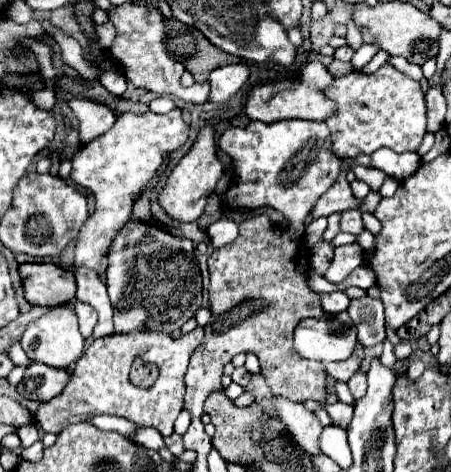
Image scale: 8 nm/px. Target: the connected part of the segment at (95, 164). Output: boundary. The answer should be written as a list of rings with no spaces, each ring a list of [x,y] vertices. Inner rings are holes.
[[[173,109],[165,115],[147,111],[141,117],[123,113],[105,135],[83,145],[83,149],[73,157],[71,179],[95,195],[95,213],[79,231],[75,261],[71,265],[73,273],[77,273],[79,267],[89,267],[97,273],[105,273],[107,249],[115,233],[119,233],[119,229],[129,221],[129,213],[135,199],[139,197],[139,189],[161,167],[165,157],[163,153],[179,149],[187,141],[187,137],[189,125],[183,121],[181,109]]]

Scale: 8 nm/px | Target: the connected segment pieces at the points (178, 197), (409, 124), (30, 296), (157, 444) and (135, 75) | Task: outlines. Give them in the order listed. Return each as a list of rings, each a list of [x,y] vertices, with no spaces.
[[[203,127],[199,133],[199,139],[191,147],[191,151],[177,163],[177,167],[169,173],[165,187],[159,191],[159,205],[161,209],[175,221],[181,223],[191,223],[197,221],[203,213],[207,197],[215,191],[217,181],[223,175],[223,165],[217,159],[215,151],[215,137],[213,137],[213,127]]]
[[[389,63],[379,67],[373,75],[353,71],[345,77],[339,77],[327,87],[325,93],[339,107],[337,115],[325,121],[331,129],[335,155],[371,155],[379,147],[389,147],[395,153],[405,153],[417,151],[417,147],[421,145],[427,119],[425,95],[417,81],[409,79]]]
[[[23,263],[19,275],[25,289],[25,299],[31,305],[61,305],[75,297],[77,285],[71,271],[53,263]]]
[[[141,427],[141,429],[137,429],[135,433],[131,433],[129,439],[137,441],[137,445],[143,445],[143,447],[155,449],[155,451],[159,451],[161,447],[165,447],[163,437],[161,437],[155,429],[143,429],[143,427]]]
[[[127,1],[123,5],[111,5],[107,9],[109,21],[117,27],[117,37],[113,39],[111,47],[107,53],[111,55],[113,61],[117,61],[123,69],[123,75],[127,81],[131,81],[139,89],[153,91],[157,95],[171,95],[183,101],[191,103],[205,103],[209,97],[209,85],[207,83],[195,83],[193,87],[183,87],[181,85],[181,75],[185,71],[183,63],[177,63],[171,59],[165,51],[165,25],[163,25],[163,15],[157,7],[147,7],[141,3]]]

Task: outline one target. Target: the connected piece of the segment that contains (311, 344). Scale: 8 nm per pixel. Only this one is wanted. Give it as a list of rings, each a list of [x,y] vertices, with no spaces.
[[[347,311],[323,315],[321,319],[303,319],[295,329],[295,349],[311,361],[341,361],[351,357],[357,345],[357,329]]]

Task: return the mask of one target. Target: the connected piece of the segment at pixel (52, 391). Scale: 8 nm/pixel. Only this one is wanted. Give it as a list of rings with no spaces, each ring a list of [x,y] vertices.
[[[31,363],[25,369],[25,375],[17,385],[17,391],[31,401],[51,401],[65,389],[69,379],[71,375],[65,369],[53,369],[41,363]]]

